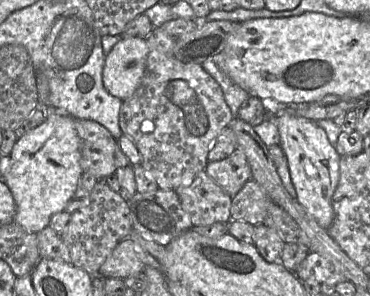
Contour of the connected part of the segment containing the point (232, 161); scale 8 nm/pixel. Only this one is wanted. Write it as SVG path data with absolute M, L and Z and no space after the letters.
M236 149L229 157L208 162L206 174L232 198L251 180L252 172L245 154Z

